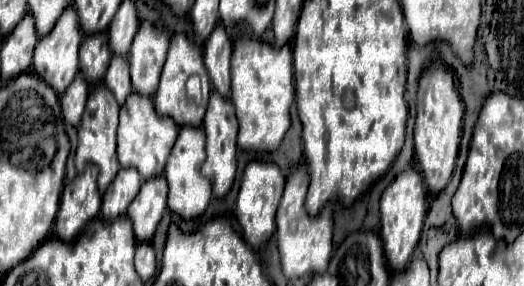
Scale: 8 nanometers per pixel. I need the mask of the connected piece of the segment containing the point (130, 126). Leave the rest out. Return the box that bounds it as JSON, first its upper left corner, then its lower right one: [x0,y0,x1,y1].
[117,92,179,180]

